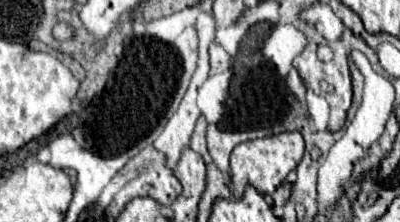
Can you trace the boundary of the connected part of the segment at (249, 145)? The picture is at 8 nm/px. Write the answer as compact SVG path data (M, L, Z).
M283 132L275 136L265 136L257 140L249 140L243 144L237 144L231 154L231 194L233 198L243 196L243 188L247 184L255 186L259 194L273 194L275 188L285 180L285 176L297 168L305 152L303 136L299 132Z

